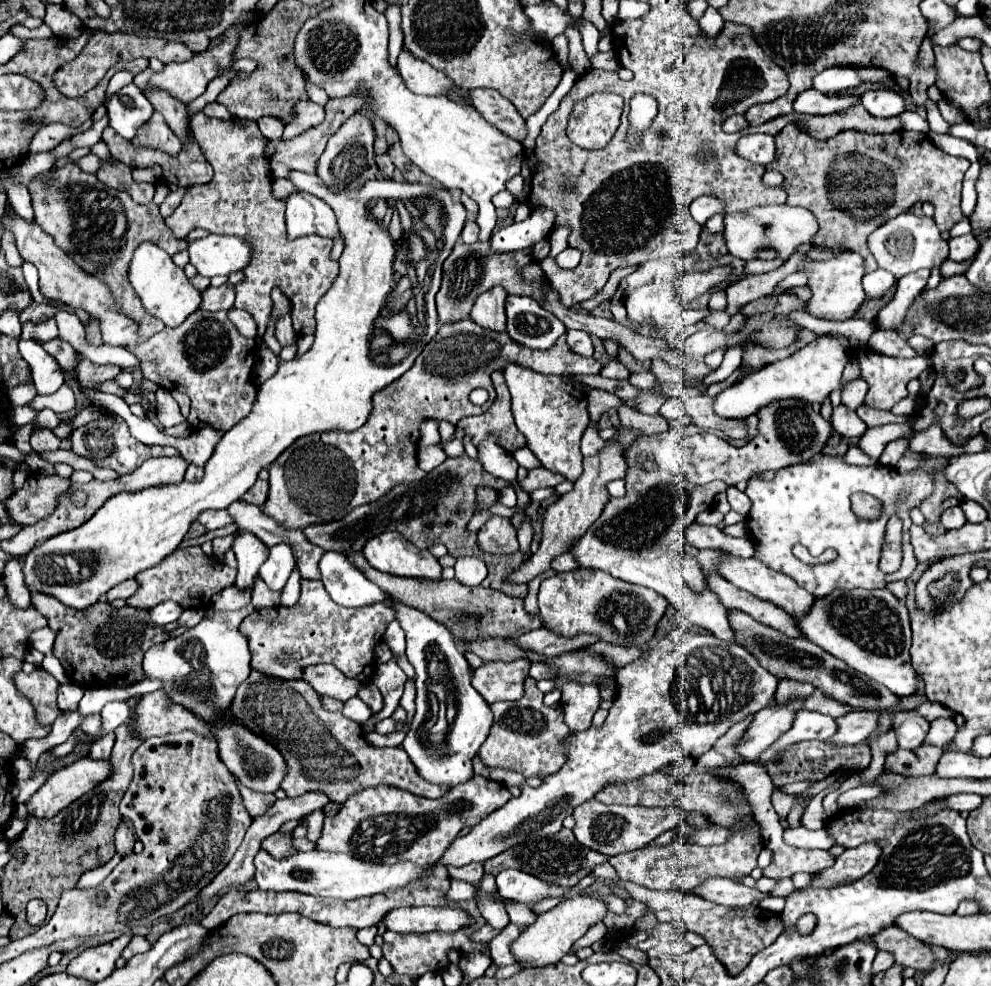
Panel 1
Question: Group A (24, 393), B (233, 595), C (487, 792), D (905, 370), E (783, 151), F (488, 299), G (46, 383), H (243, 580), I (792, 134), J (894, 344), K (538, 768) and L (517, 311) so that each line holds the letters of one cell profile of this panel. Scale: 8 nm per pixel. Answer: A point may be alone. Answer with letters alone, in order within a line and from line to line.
A
B
C
D
E I
F
G
H
J
K
L

